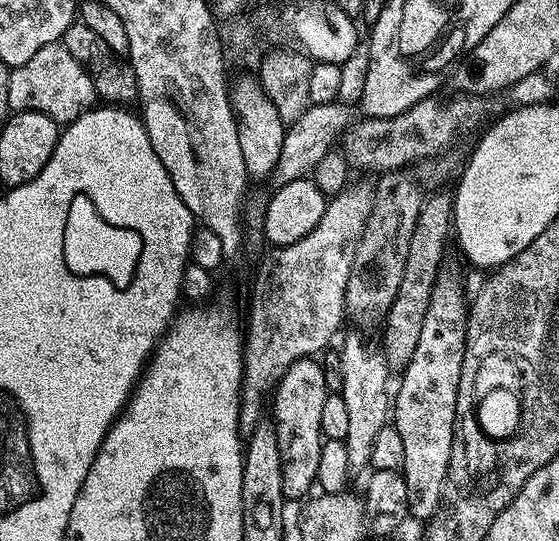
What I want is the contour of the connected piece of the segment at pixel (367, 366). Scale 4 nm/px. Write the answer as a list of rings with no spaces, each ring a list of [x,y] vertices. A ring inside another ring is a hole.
[[[348,340],[340,352],[340,376],[344,379],[344,385],[338,388],[338,392],[344,397],[348,411],[348,433],[343,442],[351,471],[356,473],[371,465],[370,450],[374,450],[374,438],[378,430],[382,430],[389,423],[390,375],[379,351],[371,352],[358,341]]]

